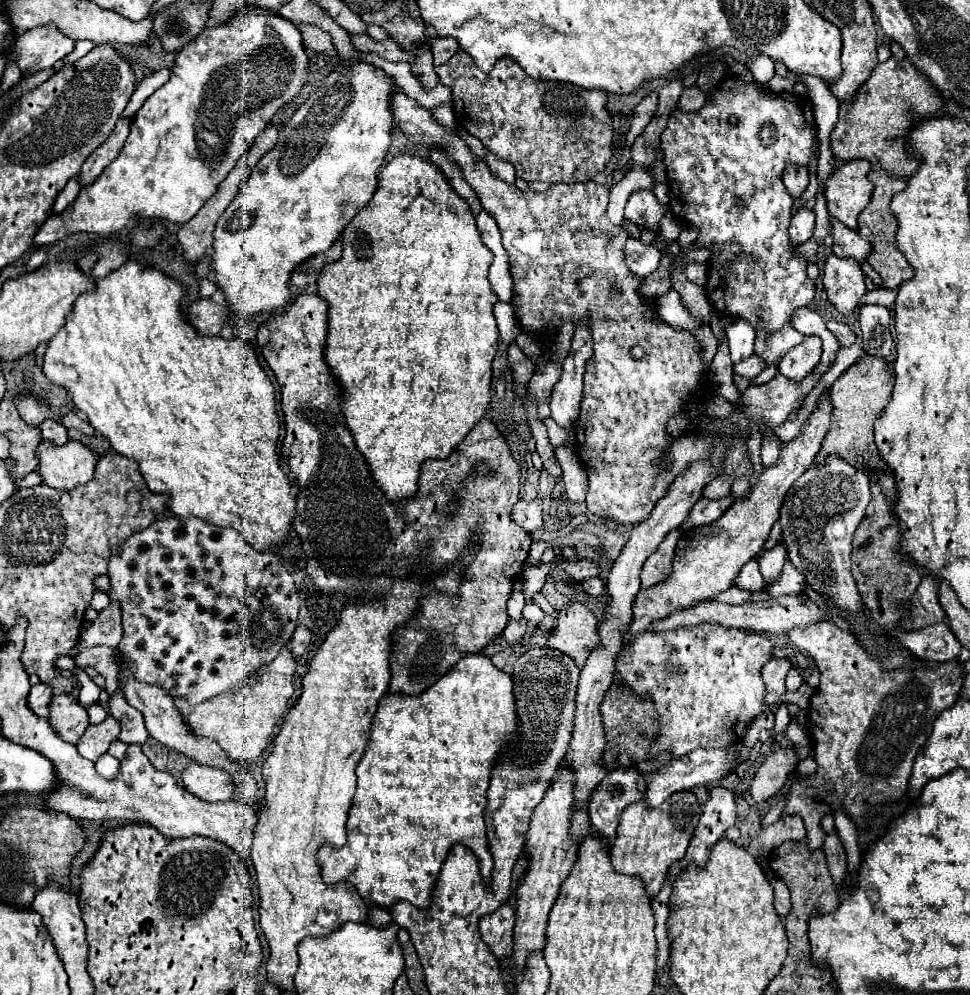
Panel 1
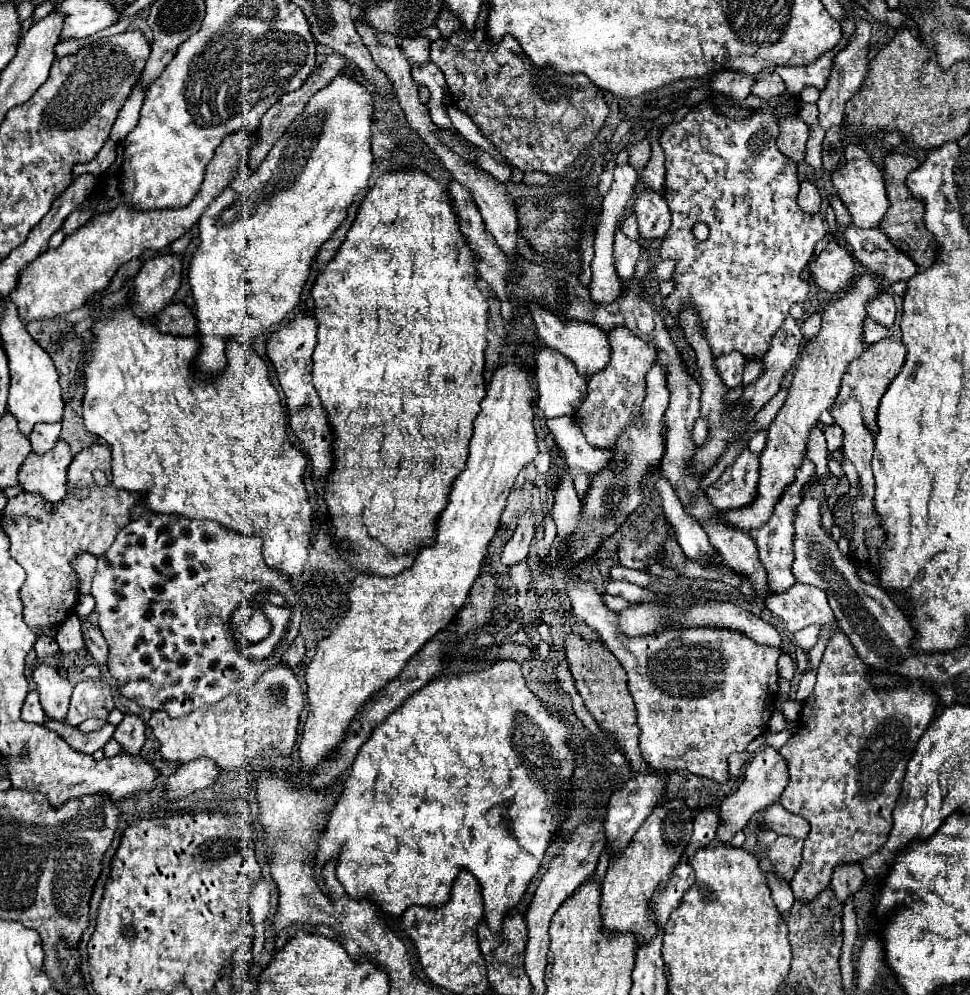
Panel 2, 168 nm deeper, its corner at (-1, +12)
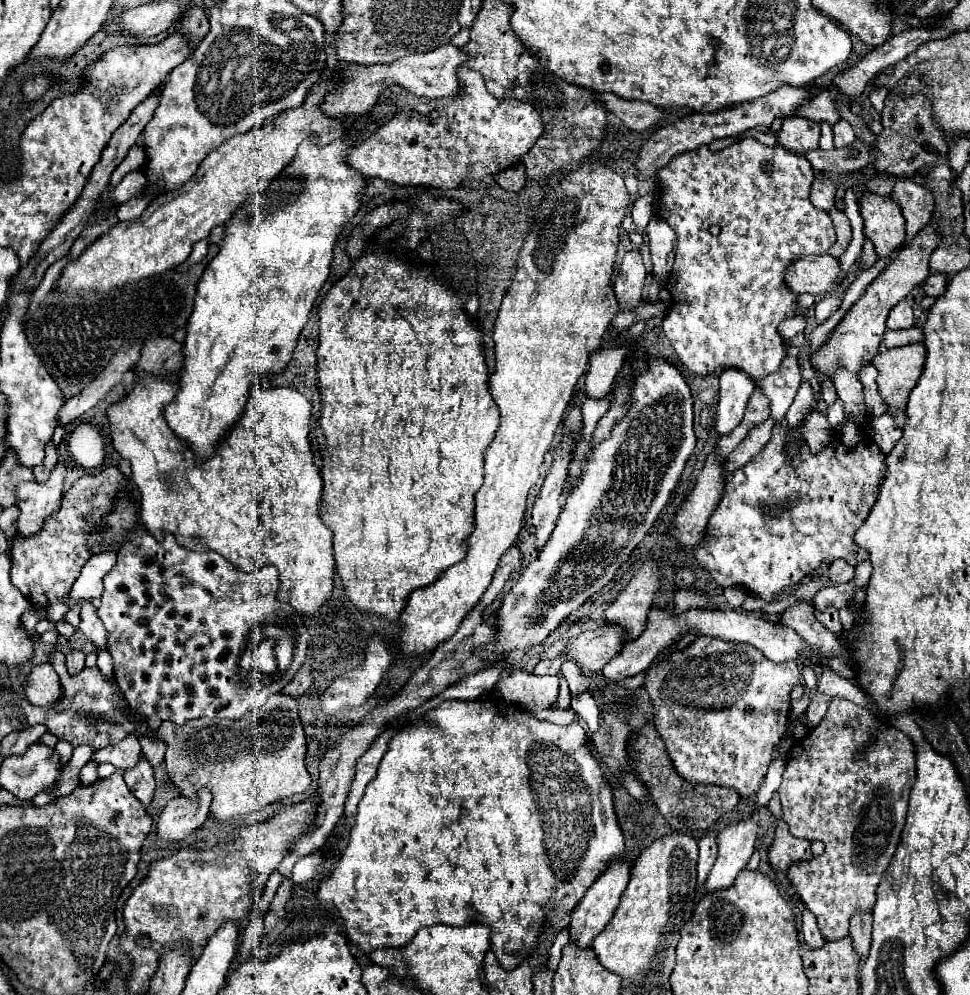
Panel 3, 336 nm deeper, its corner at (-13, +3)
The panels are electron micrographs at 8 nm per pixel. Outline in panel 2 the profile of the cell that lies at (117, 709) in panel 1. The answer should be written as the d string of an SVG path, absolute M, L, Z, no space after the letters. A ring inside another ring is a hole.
M126 714L122 724L114 732L114 740L120 742L120 746L126 754L138 756L140 748L144 746L144 730L146 730L146 726L140 716Z

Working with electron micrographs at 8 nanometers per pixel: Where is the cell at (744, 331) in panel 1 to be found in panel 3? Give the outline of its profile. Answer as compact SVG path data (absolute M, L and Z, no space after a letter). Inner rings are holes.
M726 369L720 377L720 401L716 411L718 435L730 433L744 417L746 405L754 393L754 381L738 369Z

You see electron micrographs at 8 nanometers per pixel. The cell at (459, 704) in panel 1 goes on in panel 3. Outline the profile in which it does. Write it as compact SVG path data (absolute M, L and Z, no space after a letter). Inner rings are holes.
M484 697L474 701L446 699L432 711L424 713L416 725L404 725L388 743L376 777L368 783L364 797L358 803L356 821L348 833L348 845L342 849L334 863L332 873L318 887L318 897L322 901L332 901L344 919L348 939L362 947L362 951L372 951L378 947L404 947L412 941L416 931L426 925L454 925L464 927L472 921L486 923L494 931L490 935L492 951L504 969L514 969L524 955L528 955L536 943L536 933L546 917L546 911L554 905L560 909L572 909L584 895L584 891L594 883L594 879L608 867L608 861L624 853L624 835L618 825L614 811L614 787L604 777L598 759L592 755L586 731L578 725L556 725L550 721L536 719L530 711L518 709L516 705L506 705L504 701Z

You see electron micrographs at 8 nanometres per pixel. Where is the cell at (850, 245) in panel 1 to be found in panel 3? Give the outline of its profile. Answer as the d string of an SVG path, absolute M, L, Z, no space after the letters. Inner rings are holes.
M932 273L932 275L928 275L928 279L922 283L922 289L924 289L926 295L938 297L938 295L944 293L946 283L948 283L948 277L946 277L946 275L942 275L942 273Z

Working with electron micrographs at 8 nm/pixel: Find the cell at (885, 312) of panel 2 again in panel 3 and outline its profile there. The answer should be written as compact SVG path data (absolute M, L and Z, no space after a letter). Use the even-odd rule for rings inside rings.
M900 301L888 315L886 321L888 329L910 329L914 325L914 313L912 307L906 301Z

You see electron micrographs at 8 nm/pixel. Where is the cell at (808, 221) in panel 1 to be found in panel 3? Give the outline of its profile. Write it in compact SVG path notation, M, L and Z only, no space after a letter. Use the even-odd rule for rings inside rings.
M822 177L812 183L810 201L814 207L822 211L830 211L834 207L834 193L836 193L836 183L828 177Z

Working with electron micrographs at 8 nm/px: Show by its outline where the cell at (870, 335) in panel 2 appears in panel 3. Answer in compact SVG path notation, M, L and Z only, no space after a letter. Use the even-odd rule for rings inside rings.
M912 327L912 329L904 329L904 331L886 331L882 345L886 349L894 349L894 347L902 347L902 345L918 343L918 341L922 341L922 329Z

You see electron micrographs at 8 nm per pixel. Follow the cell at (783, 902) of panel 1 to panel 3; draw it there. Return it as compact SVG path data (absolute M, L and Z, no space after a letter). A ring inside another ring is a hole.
M804 911L802 913L802 935L804 935L804 941L810 945L810 947L820 947L824 945L824 939L820 935L820 929L814 921L814 915L810 911Z

